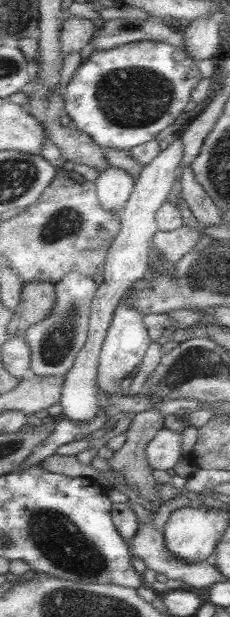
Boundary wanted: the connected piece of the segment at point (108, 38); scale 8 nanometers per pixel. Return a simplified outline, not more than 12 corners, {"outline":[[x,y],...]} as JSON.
{"outline":[[153,16],[105,20],[90,39],[94,51],[137,41],[184,49],[175,24]]}

